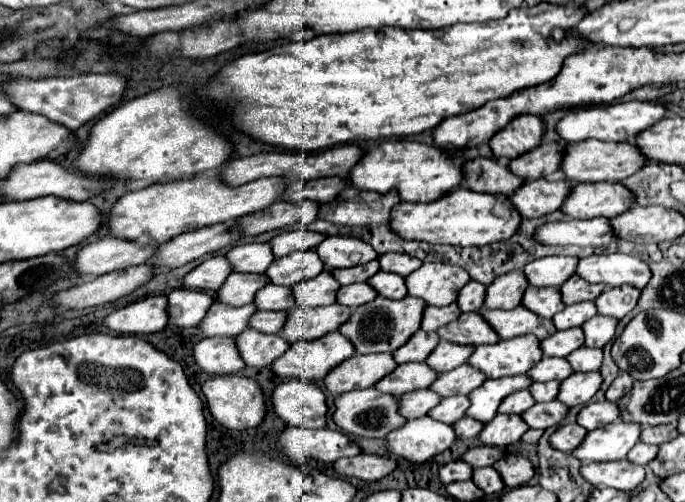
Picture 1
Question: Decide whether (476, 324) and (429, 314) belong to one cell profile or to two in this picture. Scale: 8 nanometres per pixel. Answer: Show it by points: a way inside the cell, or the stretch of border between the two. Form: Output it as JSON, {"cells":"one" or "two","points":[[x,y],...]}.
{"cells":"two","points":[[438,332],[442,327],[448,326],[448,323],[452,323],[452,321],[456,321],[456,319],[459,319],[460,315],[462,315],[463,312]]}

